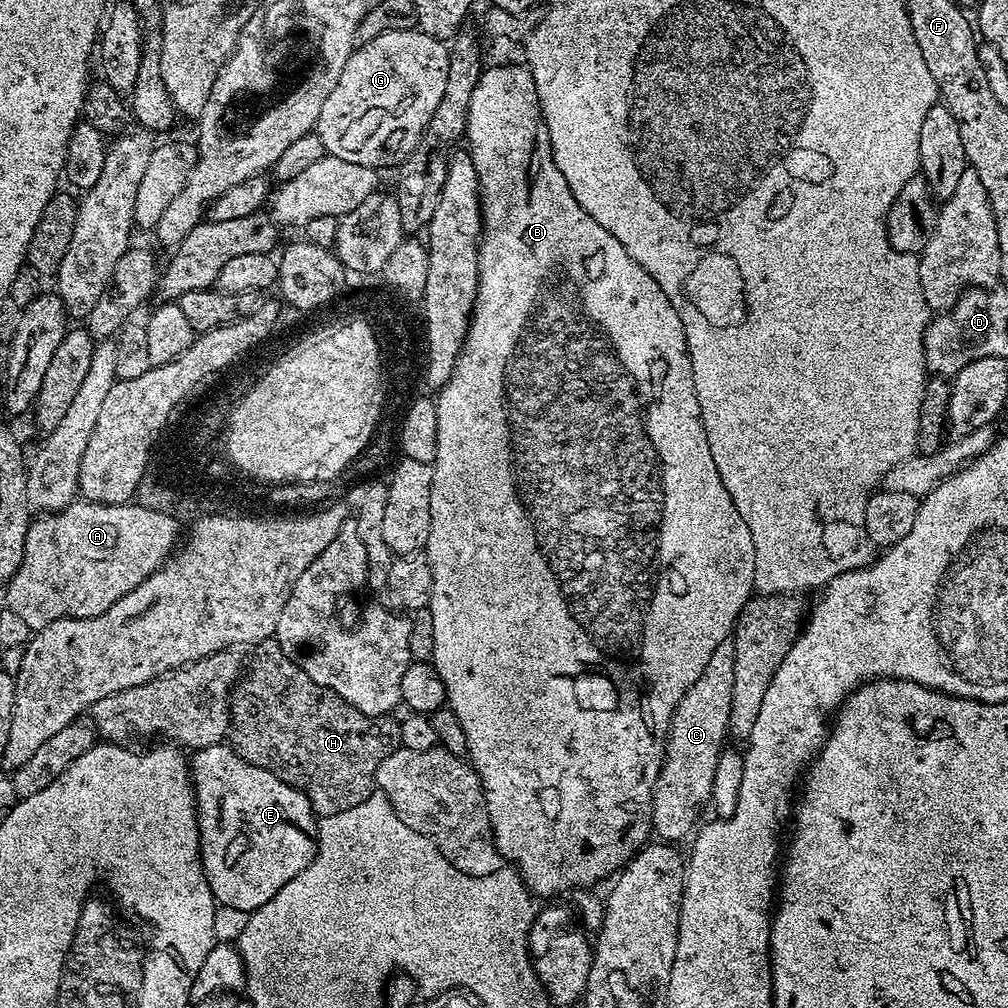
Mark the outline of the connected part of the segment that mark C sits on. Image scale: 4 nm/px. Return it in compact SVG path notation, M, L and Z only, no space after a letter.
M723 640L718 650L710 654L710 662L702 666L702 674L698 674L694 686L682 694L672 715L662 770L652 791L651 808L653 833L665 843L676 844L690 836L700 806L711 799L715 767L729 739L727 723L734 687L734 652L733 641Z

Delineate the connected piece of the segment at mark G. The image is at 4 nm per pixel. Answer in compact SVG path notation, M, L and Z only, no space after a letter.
M416 26L380 33L378 38L357 47L346 66L342 66L342 75L334 90L330 90L326 102L322 102L322 114L318 114L314 131L325 153L342 158L342 162L358 162L358 166L370 166L377 170L399 168L424 137L438 102L442 102L448 73L448 49L445 41L436 40Z

